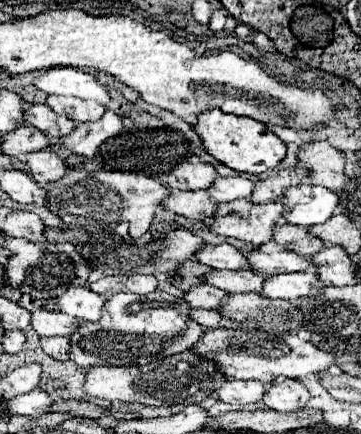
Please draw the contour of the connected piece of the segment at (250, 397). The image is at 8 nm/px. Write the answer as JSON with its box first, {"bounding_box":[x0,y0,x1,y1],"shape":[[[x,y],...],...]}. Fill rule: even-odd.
{"bounding_box":[217,381,265,405],"shape":[[[225,381],[217,389],[217,399],[229,405],[257,403],[263,399],[263,387],[265,383],[257,381]]]}

